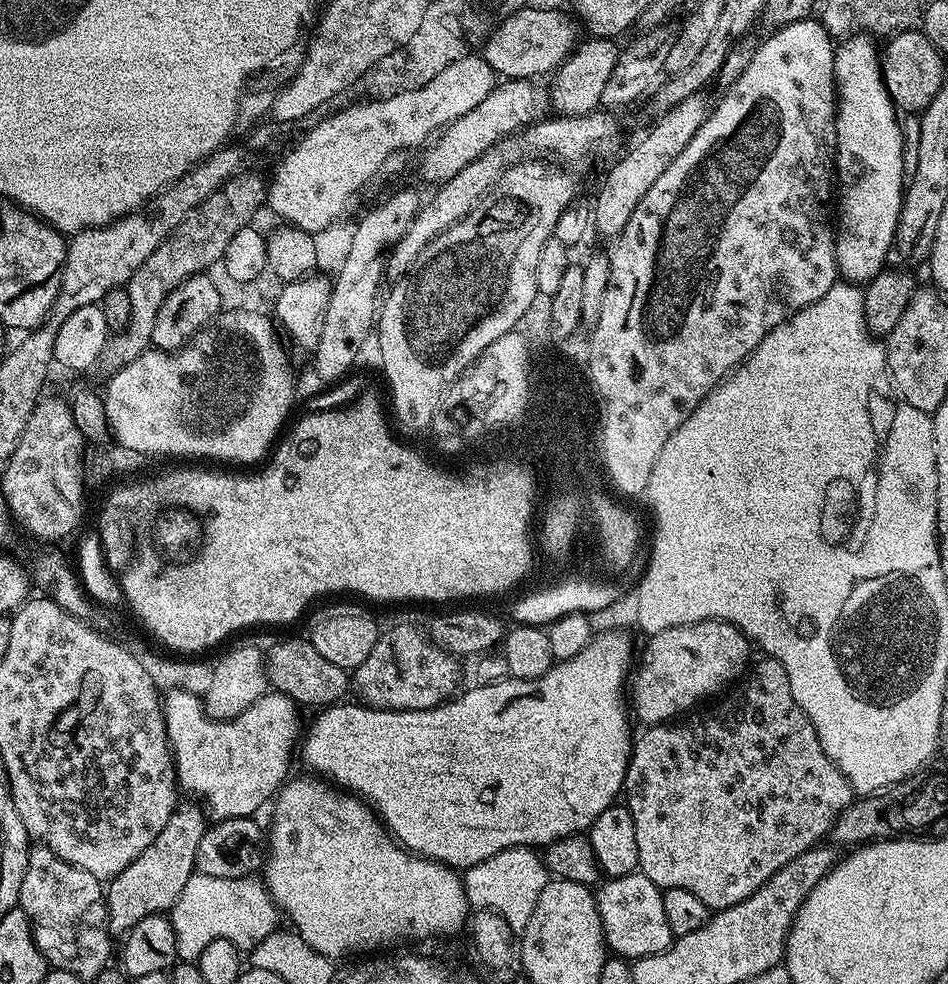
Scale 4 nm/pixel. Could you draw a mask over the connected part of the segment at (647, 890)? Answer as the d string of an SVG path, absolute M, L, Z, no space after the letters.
M637 870L625 876L605 879L595 889L594 895L605 945L611 951L613 948L617 957L631 962L643 956L658 954L671 946L674 937L670 922L666 922L664 893L658 885L650 882L650 878L646 878L643 872Z

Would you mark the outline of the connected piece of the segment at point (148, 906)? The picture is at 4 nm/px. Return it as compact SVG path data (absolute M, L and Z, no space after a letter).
M181 803L176 811L170 814L170 822L162 826L162 834L122 870L106 888L108 905L107 929L109 933L127 934L135 924L147 916L158 916L167 913L175 906L186 882L196 872L196 855L198 842L210 826L209 817L199 803Z

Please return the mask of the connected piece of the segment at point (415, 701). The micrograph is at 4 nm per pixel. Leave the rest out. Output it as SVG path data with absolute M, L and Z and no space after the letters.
M400 624L389 632L388 629L381 631L366 662L354 670L354 692L361 696L357 697L369 708L386 708L394 712L436 708L440 704L449 703L461 691L460 664L461 661L449 655L446 649L440 648L427 631L419 632L412 624Z

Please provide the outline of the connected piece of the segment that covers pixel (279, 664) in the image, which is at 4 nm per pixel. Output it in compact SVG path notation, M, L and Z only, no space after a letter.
M311 639L284 640L266 652L266 675L269 685L295 700L297 705L320 704L316 706L335 706L345 699L350 692L350 676L347 671L327 658L322 658L318 650L314 650Z

